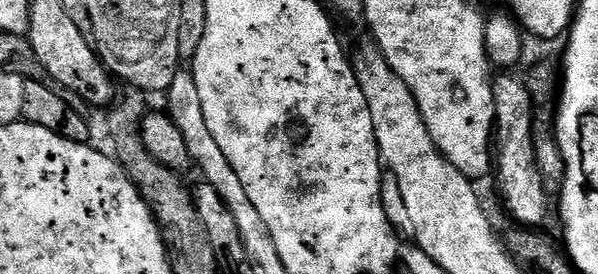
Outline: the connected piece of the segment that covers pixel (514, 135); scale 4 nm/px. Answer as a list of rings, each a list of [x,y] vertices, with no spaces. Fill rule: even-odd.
[[[503,72],[491,83],[493,104],[495,105],[494,137],[497,139],[497,174],[503,185],[503,198],[516,218],[516,223],[527,228],[542,227],[547,218],[549,195],[543,187],[543,175],[535,164],[535,149],[531,139],[531,97],[527,83],[522,77],[510,78],[511,74]]]

